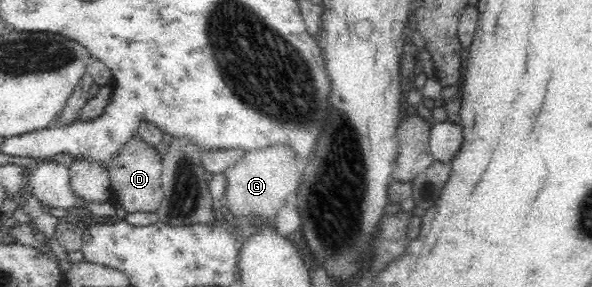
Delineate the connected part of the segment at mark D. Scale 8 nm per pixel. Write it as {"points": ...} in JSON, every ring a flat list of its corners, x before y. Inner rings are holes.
{"points":[[135,136,110,162,108,173,112,198,129,212,158,212,164,192,161,182,162,161,153,147]]}

